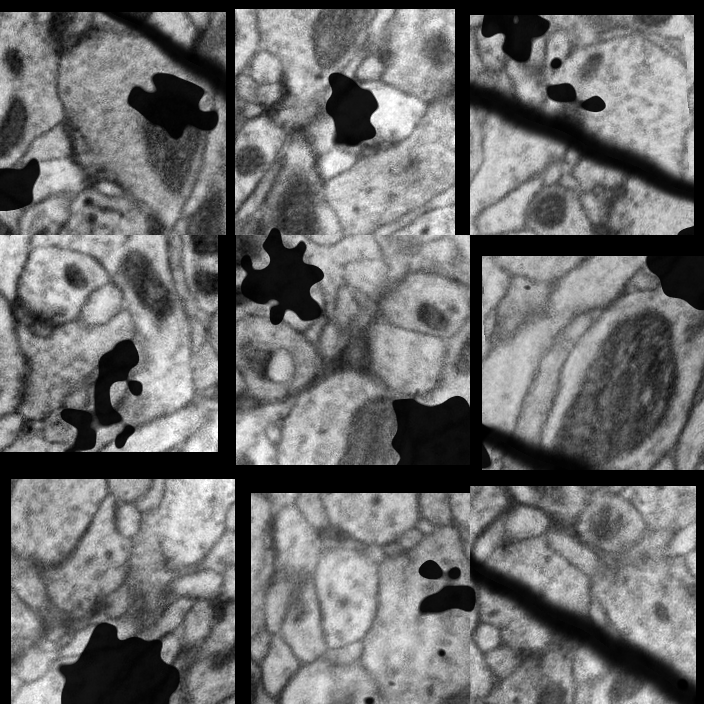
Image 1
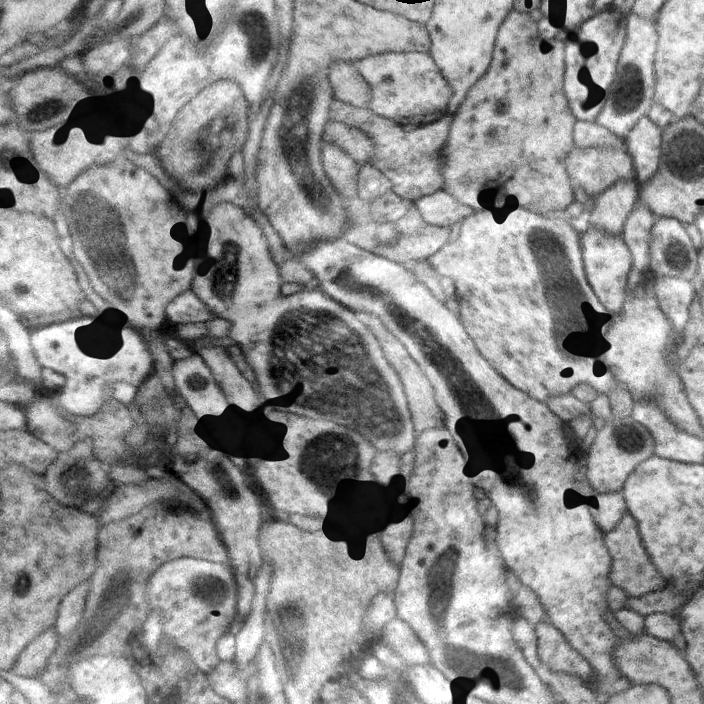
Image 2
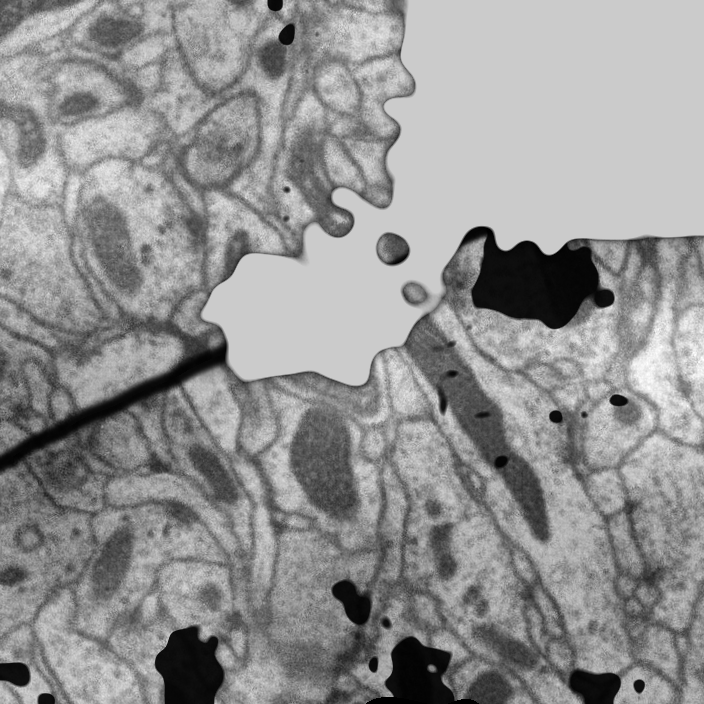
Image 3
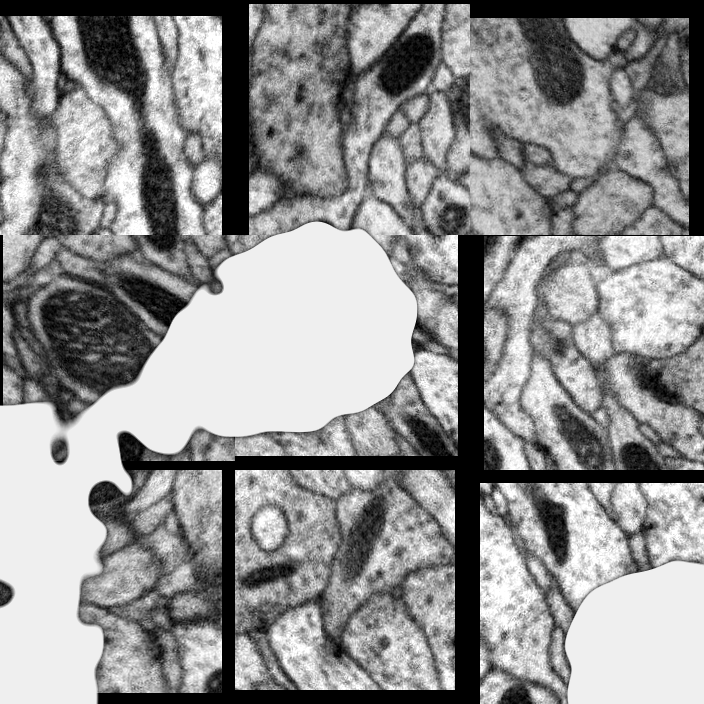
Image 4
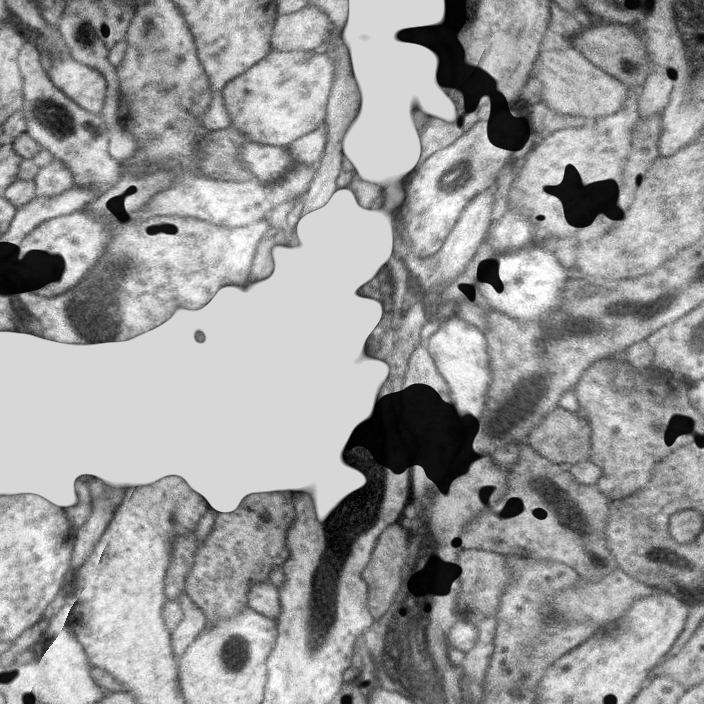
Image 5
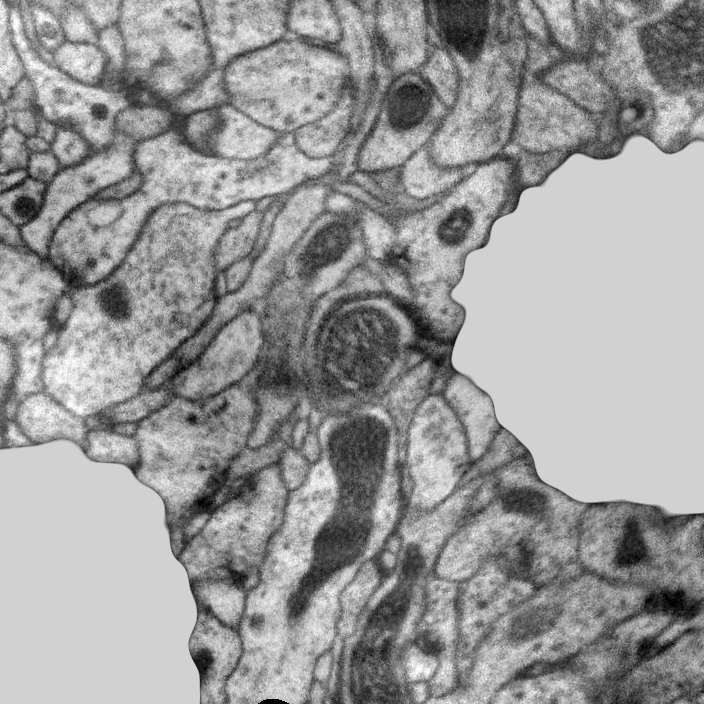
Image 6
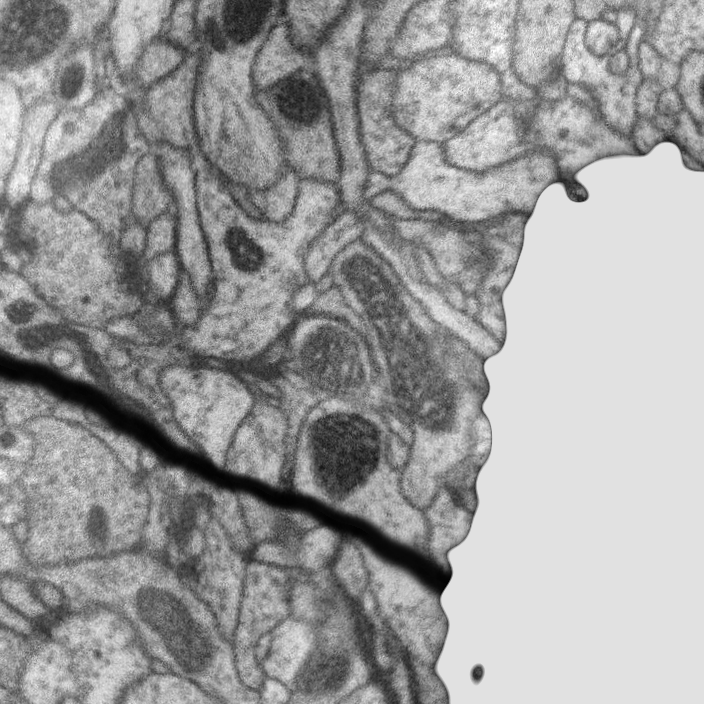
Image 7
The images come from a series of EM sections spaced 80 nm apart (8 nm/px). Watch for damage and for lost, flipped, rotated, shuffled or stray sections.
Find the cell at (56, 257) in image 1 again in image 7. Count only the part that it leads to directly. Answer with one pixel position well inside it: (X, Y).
(440, 98)

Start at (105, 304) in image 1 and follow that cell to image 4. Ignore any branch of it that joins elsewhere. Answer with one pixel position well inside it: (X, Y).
(571, 299)

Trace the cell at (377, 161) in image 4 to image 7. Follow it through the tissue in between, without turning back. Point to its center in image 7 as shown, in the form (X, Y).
(616, 97)

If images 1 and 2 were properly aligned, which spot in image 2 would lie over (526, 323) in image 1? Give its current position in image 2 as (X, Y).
(416, 299)

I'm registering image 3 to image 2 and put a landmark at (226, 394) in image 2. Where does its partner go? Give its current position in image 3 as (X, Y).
(217, 376)

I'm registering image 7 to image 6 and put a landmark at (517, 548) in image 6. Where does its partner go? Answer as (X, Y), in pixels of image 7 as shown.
(188, 528)

